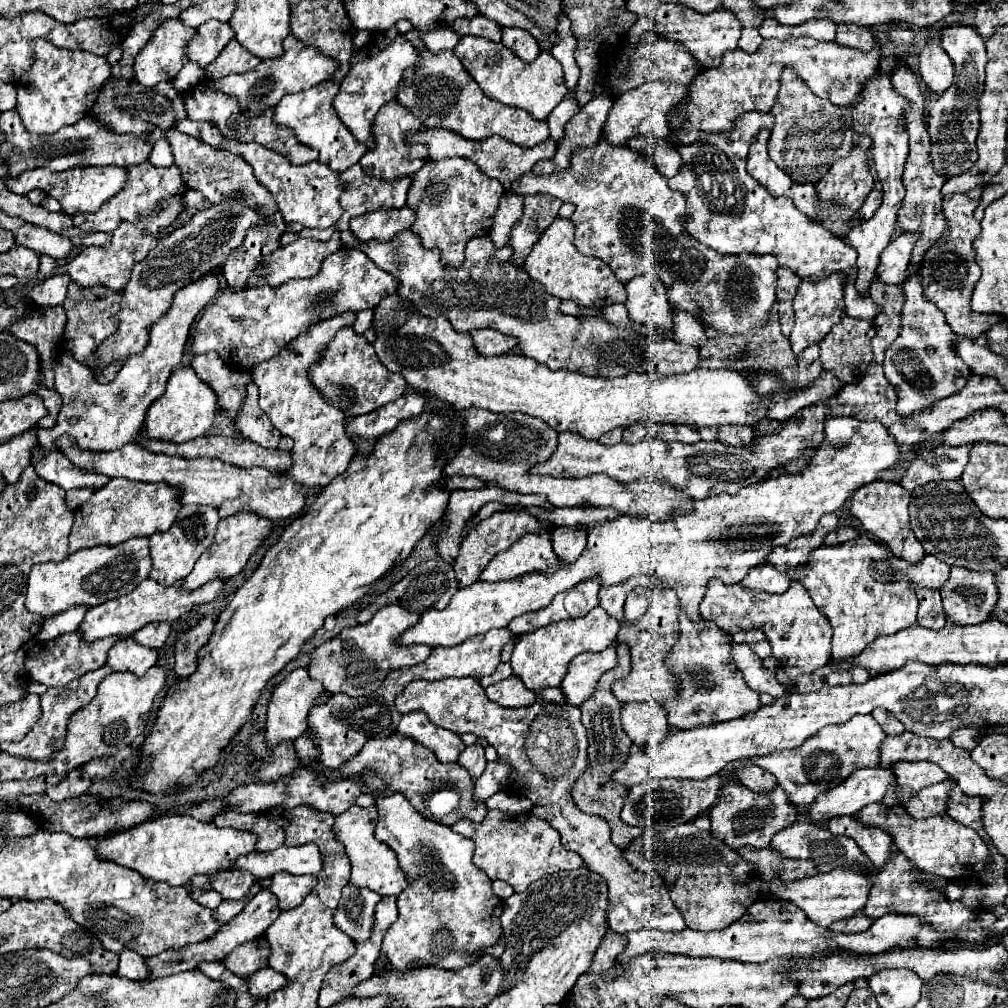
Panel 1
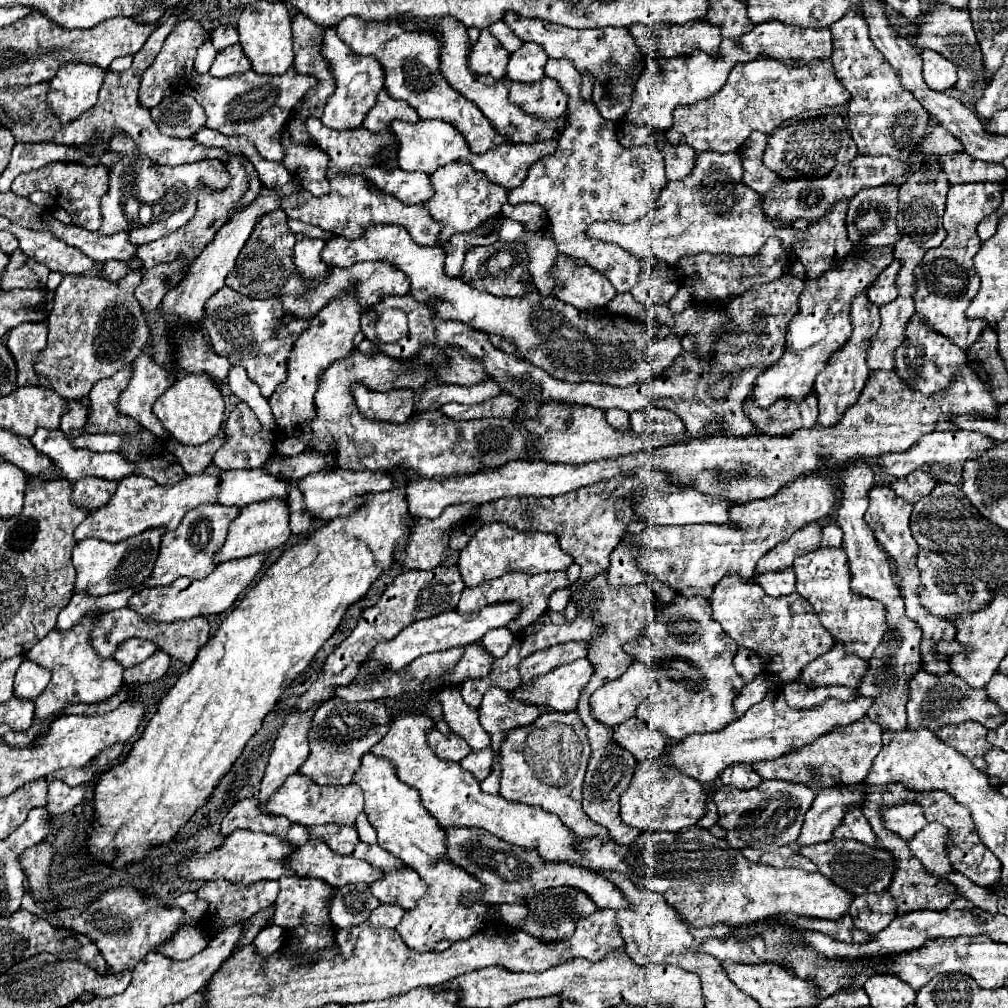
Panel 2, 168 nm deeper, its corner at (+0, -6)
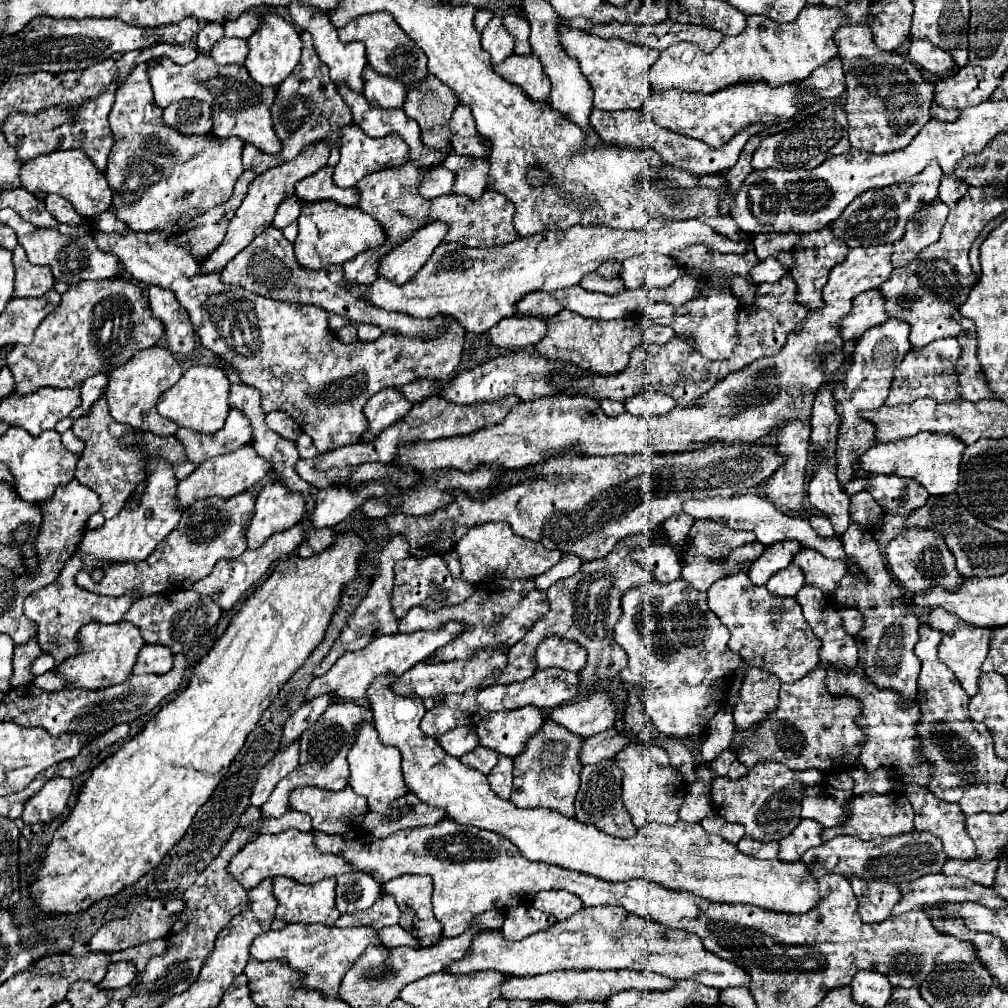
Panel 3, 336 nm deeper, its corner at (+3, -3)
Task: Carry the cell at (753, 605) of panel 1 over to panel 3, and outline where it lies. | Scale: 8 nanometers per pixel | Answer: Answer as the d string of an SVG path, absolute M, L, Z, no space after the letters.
M738 571L734 575L728 575L708 589L708 607L716 613L716 617L730 629L732 637L728 641L728 647L738 653L748 665L768 669L772 671L782 683L794 683L802 679L808 671L812 671L818 665L818 649L820 649L820 639L812 633L808 621L802 615L802 609L794 597L776 597L770 595L766 587L752 585L750 577L744 571Z

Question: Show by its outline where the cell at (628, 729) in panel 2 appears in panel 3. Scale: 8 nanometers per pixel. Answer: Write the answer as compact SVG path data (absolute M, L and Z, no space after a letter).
M614 727L606 729L604 733L596 733L584 741L580 761L584 765L590 765L608 757L616 757L616 753L620 753L620 749L624 749L624 745L630 745L630 743L632 739L626 733L620 733Z

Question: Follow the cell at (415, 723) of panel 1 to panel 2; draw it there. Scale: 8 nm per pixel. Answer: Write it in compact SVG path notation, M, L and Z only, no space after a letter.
M431 730L431 734L429 734L429 746L437 752L439 758L447 758L447 760L453 760L453 762L463 760L471 752L469 744L463 738L455 736L455 734L445 736L439 730Z

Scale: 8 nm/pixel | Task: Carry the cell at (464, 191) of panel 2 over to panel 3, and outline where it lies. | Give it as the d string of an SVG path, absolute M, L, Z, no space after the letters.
M450 153L442 167L450 169L454 173L454 195L466 195L470 199L478 199L486 191L488 181L488 159L476 159L468 155L456 155Z

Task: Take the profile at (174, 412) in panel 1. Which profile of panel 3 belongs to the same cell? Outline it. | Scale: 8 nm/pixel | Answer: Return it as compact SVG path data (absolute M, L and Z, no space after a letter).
M196 365L196 367L190 367L172 389L160 395L156 407L162 417L174 421L178 427L186 427L200 435L212 435L224 425L228 417L228 411L230 411L228 391L230 391L230 381L224 369L210 367L210 365L208 367Z

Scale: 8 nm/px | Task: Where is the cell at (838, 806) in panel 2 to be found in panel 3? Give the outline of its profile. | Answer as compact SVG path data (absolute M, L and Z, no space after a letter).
M802 819L796 829L780 841L780 861L798 861L804 851L822 845L822 825Z

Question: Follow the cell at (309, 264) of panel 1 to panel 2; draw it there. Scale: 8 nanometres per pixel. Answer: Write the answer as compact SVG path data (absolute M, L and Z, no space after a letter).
M303 238L295 244L295 266L299 268L303 278L317 278L317 276L325 276L325 272L329 270L327 264L323 264L321 260L321 250L323 250L325 240L317 240L317 238Z

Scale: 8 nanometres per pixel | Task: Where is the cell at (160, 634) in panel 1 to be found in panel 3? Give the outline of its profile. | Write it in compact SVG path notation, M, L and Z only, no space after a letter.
M88 623L80 629L78 639L82 643L82 651L76 657L70 657L64 663L60 663L58 673L72 687L86 687L86 689L104 689L124 683L132 673L136 655L144 647L142 635L138 627L132 623L112 623L112 625Z

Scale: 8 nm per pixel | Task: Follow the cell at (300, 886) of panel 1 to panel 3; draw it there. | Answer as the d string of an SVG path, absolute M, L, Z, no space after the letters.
M276 877L274 897L278 899L276 919L284 923L322 923L334 925L340 917L334 905L336 879L322 879L314 885L302 885L298 881Z

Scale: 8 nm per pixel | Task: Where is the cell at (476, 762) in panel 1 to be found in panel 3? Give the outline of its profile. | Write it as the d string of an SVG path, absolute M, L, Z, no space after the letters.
M478 747L472 753L466 753L464 757L460 757L460 761L466 767L472 767L472 769L488 775L492 771L492 767L496 765L496 761L498 761L498 753L488 749L488 747Z

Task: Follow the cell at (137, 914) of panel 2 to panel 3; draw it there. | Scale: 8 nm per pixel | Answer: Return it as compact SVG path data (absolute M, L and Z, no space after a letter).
M118 961L112 963L108 967L108 973L104 977L104 981L100 983L102 989L116 989L116 987L124 987L128 985L136 975L136 965L132 965L132 961Z

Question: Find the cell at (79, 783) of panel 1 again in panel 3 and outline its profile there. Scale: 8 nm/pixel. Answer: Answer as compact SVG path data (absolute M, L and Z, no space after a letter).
M64 777L48 779L44 787L26 803L22 821L24 823L52 821L66 809L70 793L72 793L72 779L64 779Z

